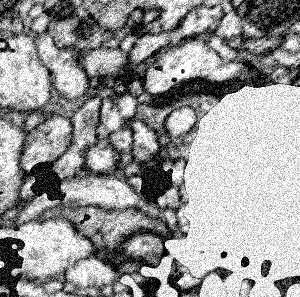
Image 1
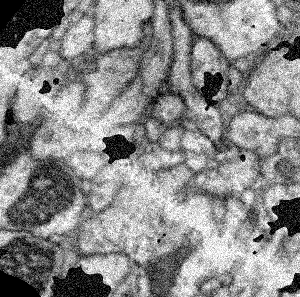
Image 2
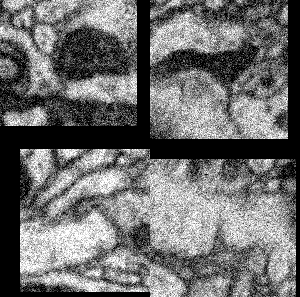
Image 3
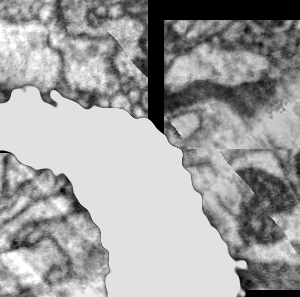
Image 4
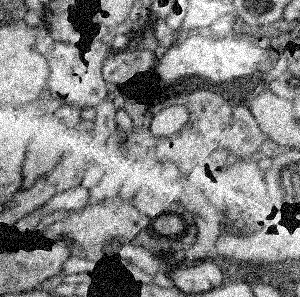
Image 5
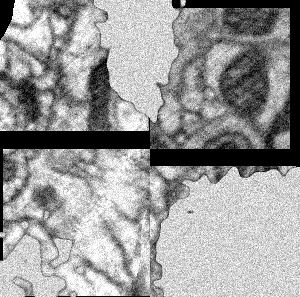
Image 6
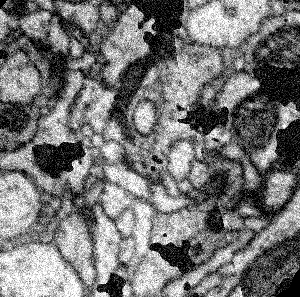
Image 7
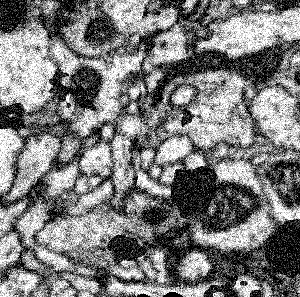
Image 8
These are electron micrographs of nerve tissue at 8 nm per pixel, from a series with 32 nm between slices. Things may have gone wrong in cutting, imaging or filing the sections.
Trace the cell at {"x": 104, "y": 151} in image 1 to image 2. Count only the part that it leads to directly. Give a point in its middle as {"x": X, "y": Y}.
{"x": 165, "y": 108}

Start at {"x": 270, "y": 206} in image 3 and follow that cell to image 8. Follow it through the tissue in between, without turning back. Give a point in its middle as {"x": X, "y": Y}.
{"x": 174, "y": 47}

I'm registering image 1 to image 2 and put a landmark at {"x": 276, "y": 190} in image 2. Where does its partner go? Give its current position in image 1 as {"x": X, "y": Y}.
{"x": 107, "y": 24}

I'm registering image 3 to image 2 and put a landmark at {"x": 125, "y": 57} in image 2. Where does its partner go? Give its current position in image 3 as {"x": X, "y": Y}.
{"x": 117, "y": 209}

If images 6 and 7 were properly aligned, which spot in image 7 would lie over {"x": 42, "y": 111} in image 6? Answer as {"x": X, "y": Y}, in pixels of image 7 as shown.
{"x": 67, "y": 90}

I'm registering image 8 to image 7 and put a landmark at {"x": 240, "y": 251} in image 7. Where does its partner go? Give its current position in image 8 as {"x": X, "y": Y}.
{"x": 119, "y": 277}

